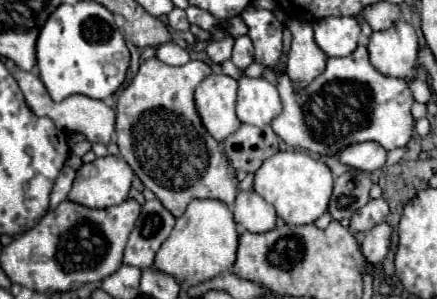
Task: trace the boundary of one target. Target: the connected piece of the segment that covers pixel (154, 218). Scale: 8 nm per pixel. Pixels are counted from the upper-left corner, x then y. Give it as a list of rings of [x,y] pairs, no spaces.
[[[158,199],[146,201],[136,221],[136,227],[128,237],[124,249],[124,263],[138,269],[150,269],[156,251],[172,233],[174,223],[176,219]]]

